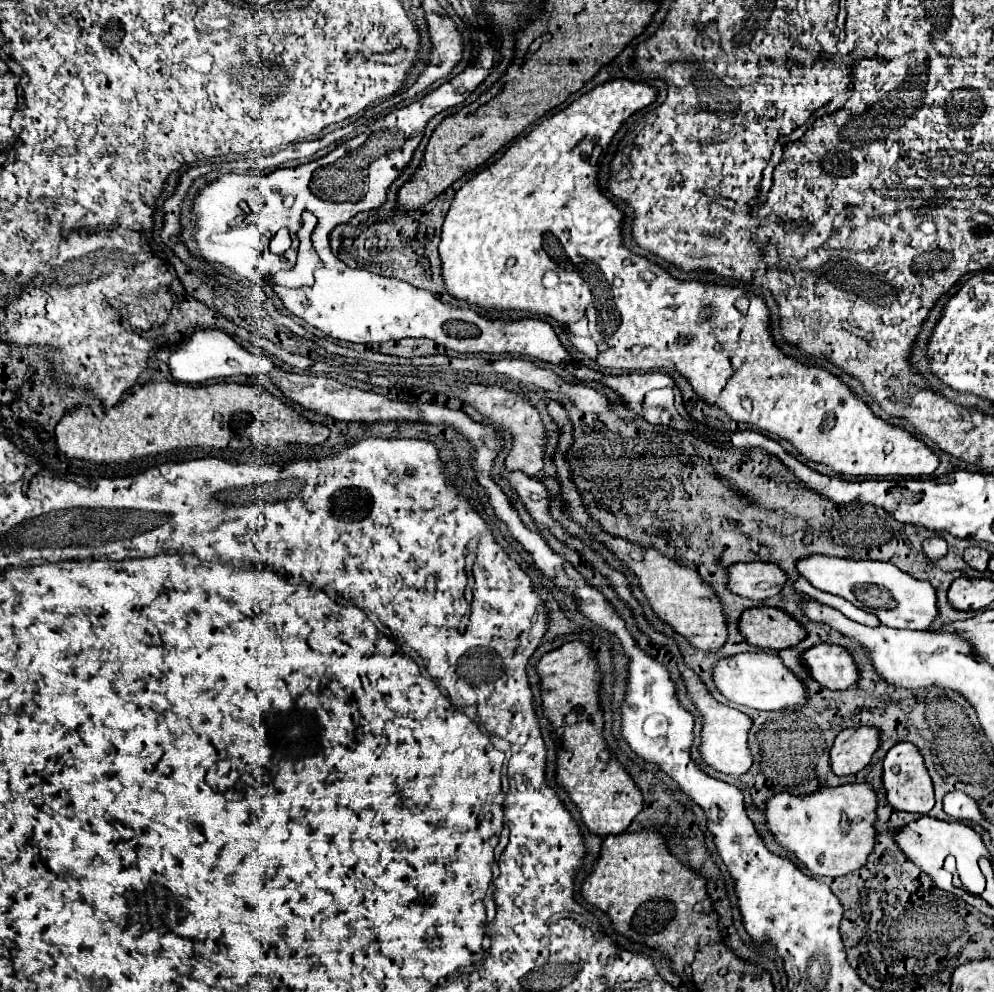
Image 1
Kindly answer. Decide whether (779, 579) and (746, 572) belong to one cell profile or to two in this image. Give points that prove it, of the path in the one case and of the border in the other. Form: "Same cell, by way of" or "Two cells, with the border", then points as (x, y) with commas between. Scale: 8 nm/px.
Same cell, by way of (762, 578)

